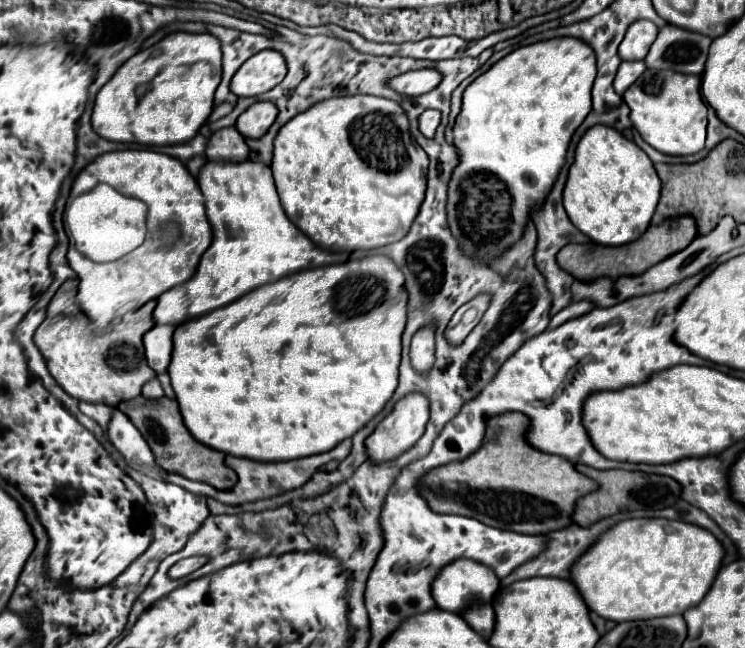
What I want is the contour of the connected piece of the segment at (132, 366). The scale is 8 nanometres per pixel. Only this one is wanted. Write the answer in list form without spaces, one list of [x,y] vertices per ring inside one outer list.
[[[69,279],[53,295],[53,301],[47,307],[47,317],[35,333],[35,343],[41,347],[49,373],[65,389],[65,393],[69,393],[79,401],[105,403],[105,405],[117,407],[121,401],[129,401],[141,395],[141,387],[147,381],[157,377],[155,371],[149,369],[145,359],[145,349],[143,349],[143,335],[151,327],[155,327],[155,321],[151,315],[155,309],[155,301],[145,303],[135,313],[129,313],[125,329],[109,331],[105,335],[81,337],[77,333],[77,323],[75,323],[77,321],[75,313],[79,313],[75,305],[77,285],[79,285],[77,279]]]

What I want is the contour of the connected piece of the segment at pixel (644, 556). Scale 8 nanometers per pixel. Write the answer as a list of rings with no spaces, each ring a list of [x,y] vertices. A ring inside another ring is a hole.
[[[625,519],[605,531],[597,539],[597,545],[579,557],[577,565],[573,565],[573,583],[585,599],[587,607],[603,619],[621,623],[649,617],[681,615],[685,609],[701,603],[701,597],[705,597],[709,585],[713,583],[713,577],[721,567],[723,555],[723,545],[703,527],[669,519]]]

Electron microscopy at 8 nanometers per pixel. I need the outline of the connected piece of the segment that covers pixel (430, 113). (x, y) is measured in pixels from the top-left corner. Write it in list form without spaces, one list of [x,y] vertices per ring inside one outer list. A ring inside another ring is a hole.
[[[427,109],[425,113],[421,113],[419,117],[419,131],[425,135],[425,137],[433,137],[435,135],[435,129],[439,125],[439,119],[441,119],[441,113],[433,111],[433,109]]]

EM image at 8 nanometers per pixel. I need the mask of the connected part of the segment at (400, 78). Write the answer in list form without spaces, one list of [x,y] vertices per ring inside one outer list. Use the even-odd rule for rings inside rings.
[[[419,69],[419,71],[409,71],[403,75],[397,75],[393,79],[387,81],[387,85],[401,93],[401,95],[409,95],[409,97],[417,97],[421,93],[429,93],[433,91],[437,85],[441,83],[441,73],[437,69]]]

